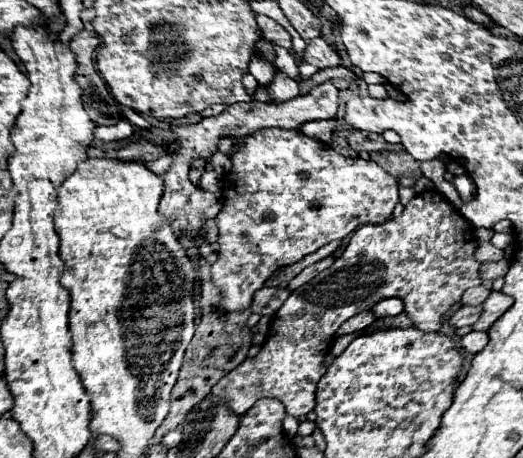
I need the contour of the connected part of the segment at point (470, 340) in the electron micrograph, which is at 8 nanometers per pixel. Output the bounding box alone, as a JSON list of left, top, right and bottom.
[460,331,488,353]

